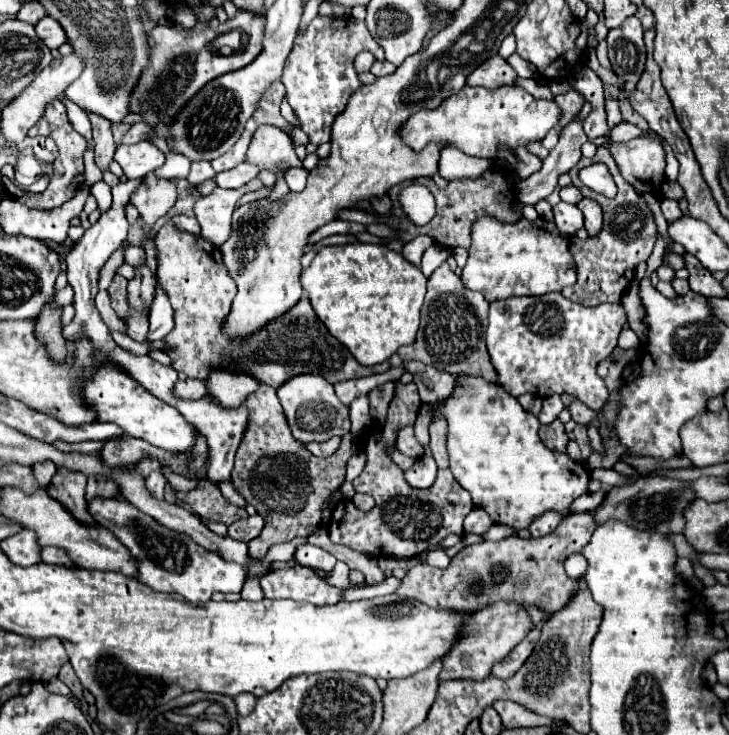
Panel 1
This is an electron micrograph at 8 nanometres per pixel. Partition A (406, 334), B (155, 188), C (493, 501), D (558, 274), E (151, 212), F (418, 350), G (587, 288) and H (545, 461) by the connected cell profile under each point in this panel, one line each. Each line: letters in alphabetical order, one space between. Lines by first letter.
A
B E
C H
D
F
G

